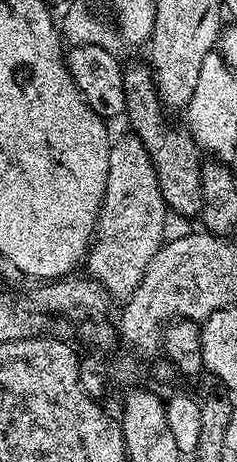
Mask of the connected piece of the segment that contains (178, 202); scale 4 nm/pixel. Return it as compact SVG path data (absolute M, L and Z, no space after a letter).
M148 63L133 64L124 69L123 90L125 91L124 115L129 116L132 135L138 136L151 154L155 174L159 178L165 207L170 213L193 218L201 211L201 166L203 153L193 141L188 127L172 124L165 115L167 109L161 103L157 87L153 81L153 72Z

